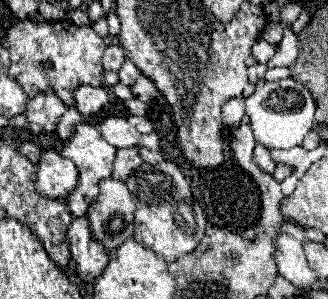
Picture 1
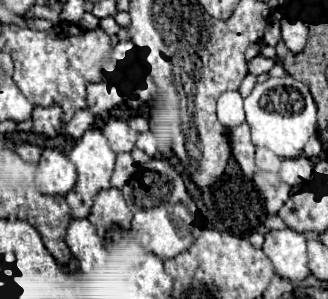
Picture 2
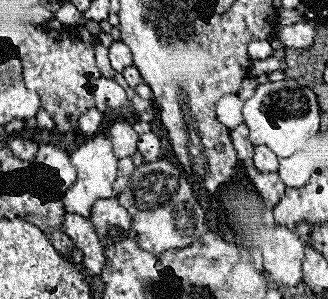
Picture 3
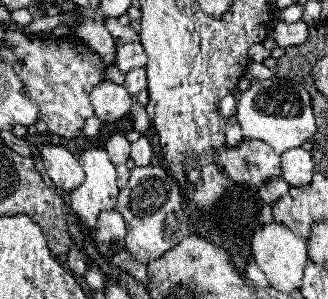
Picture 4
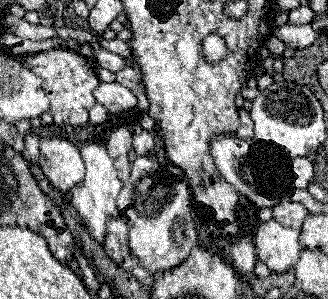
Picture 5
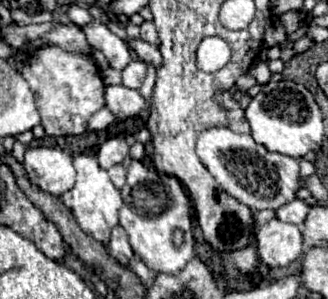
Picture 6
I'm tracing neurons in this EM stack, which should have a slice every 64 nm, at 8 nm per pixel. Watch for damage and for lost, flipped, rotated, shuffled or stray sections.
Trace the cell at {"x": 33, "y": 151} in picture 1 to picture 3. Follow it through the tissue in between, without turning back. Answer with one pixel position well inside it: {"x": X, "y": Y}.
{"x": 27, "y": 151}

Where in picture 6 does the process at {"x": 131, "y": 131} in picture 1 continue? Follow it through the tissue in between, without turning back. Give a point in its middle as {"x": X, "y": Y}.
{"x": 114, "y": 151}

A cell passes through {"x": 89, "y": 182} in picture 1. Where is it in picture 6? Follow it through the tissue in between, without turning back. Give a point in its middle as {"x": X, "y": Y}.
{"x": 93, "y": 202}

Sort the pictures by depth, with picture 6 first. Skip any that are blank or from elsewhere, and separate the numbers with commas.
6, 5, 4, 3, 2, 1

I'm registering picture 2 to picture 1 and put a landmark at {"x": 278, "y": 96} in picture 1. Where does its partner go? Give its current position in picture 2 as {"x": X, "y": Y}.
{"x": 276, "y": 94}

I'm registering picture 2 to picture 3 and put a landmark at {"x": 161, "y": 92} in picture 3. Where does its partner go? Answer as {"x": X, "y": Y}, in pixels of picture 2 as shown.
{"x": 164, "y": 92}

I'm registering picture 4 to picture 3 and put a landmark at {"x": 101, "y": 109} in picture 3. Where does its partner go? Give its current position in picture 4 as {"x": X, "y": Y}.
{"x": 97, "y": 117}

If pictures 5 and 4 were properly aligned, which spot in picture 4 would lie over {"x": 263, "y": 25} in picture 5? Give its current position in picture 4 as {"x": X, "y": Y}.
{"x": 260, "y": 26}

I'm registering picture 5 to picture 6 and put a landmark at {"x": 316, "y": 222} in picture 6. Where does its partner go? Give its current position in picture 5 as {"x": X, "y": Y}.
{"x": 309, "y": 226}

